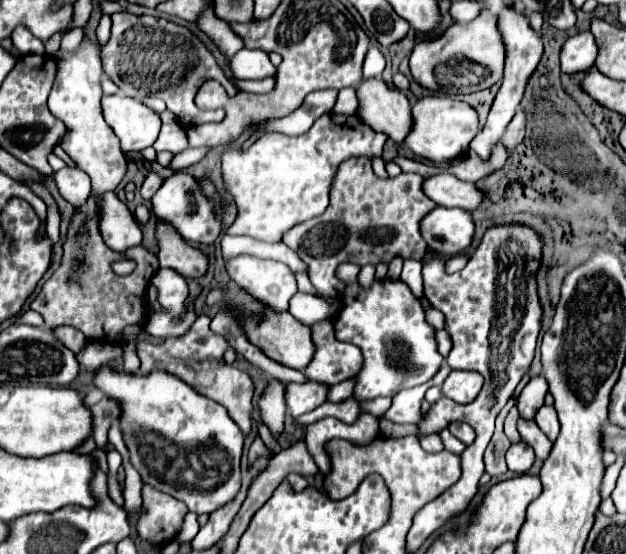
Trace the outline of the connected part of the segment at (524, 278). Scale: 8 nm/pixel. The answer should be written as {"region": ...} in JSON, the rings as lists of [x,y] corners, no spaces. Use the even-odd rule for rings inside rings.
{"region":[[[518,223],[490,227],[466,267],[458,273],[448,275],[440,255],[432,255],[428,261],[424,261],[424,297],[434,309],[444,313],[446,331],[454,341],[454,347],[448,355],[448,365],[452,370],[478,371],[484,377],[482,391],[472,403],[458,405],[450,399],[438,399],[418,423],[418,439],[439,434],[452,421],[464,421],[476,431],[476,441],[460,455],[462,479],[440,495],[440,527],[452,517],[460,515],[476,495],[478,481],[484,473],[482,455],[494,433],[494,419],[534,359],[534,347],[542,327],[542,305],[538,303],[538,283],[534,279],[540,263],[542,239],[538,239],[538,233],[532,227],[518,227]],[[500,251],[506,251],[506,261],[498,257]]]}

